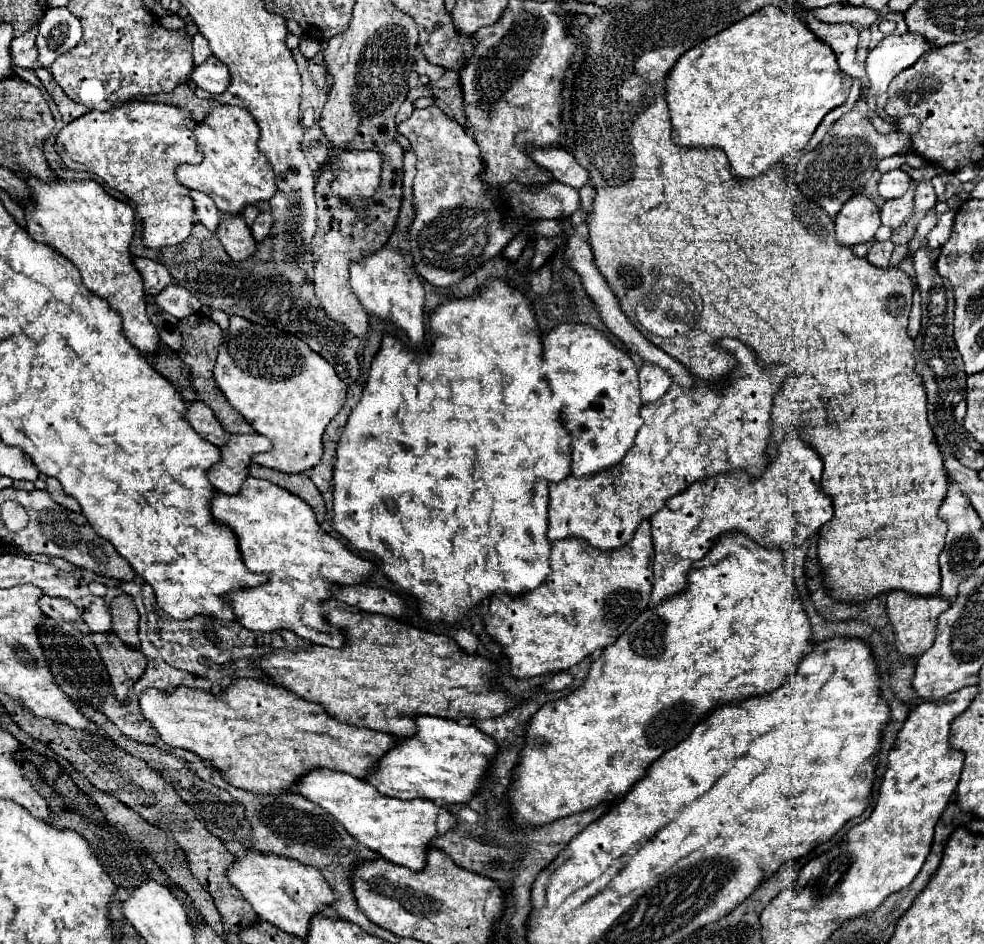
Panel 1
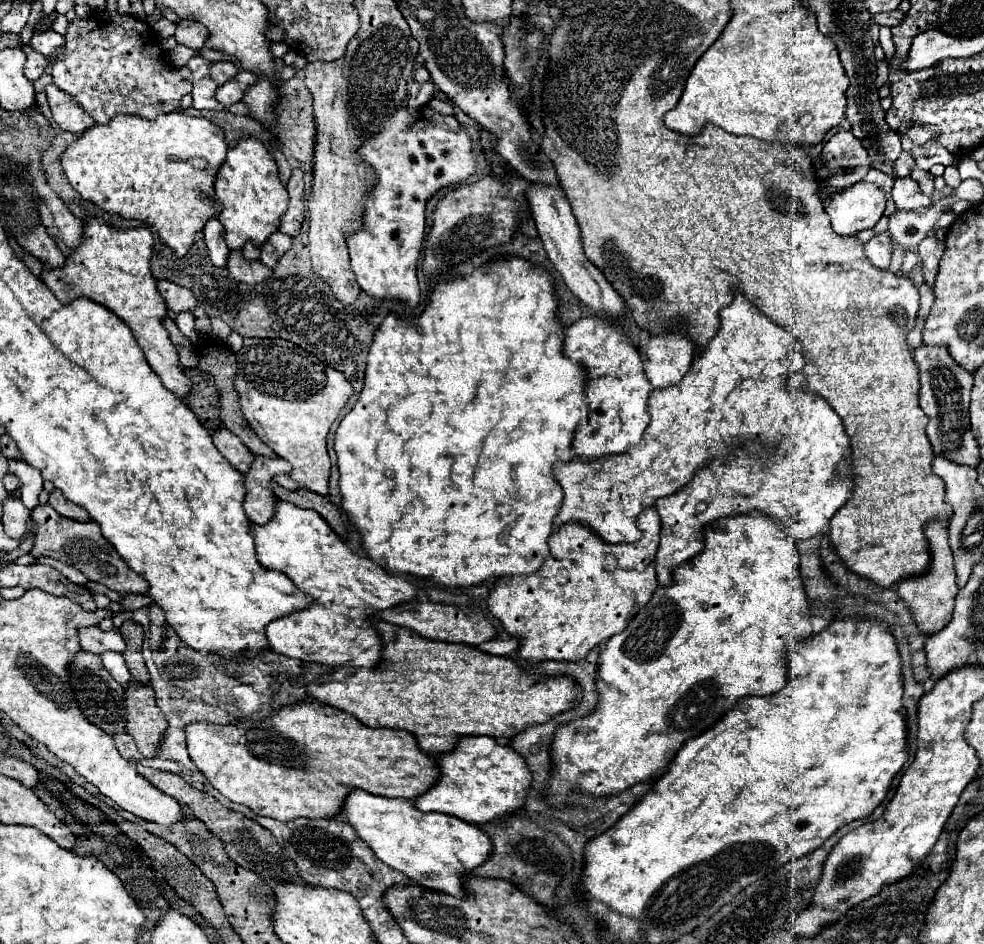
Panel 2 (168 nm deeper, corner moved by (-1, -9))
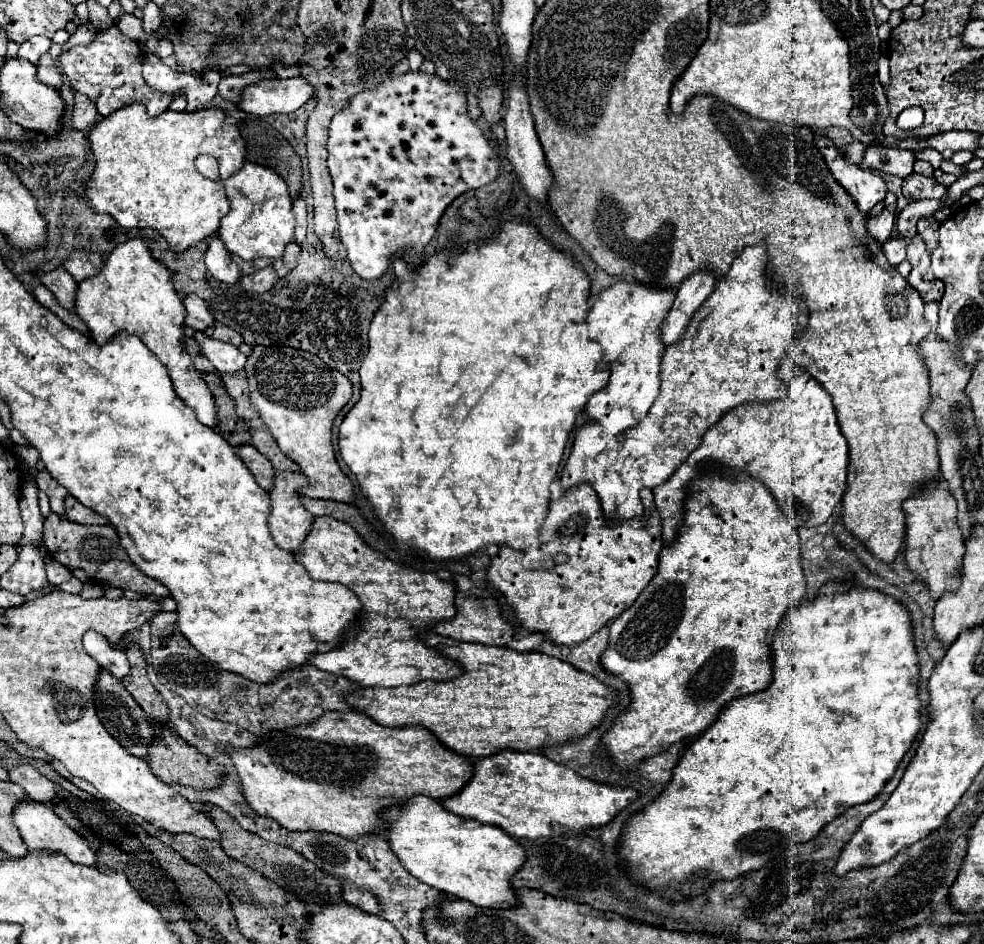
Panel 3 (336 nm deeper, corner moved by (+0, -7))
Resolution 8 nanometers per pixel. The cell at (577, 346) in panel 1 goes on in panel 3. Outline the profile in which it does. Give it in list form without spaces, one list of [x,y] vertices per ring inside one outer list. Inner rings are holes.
[[[618,282],[604,292],[598,294],[594,300],[590,312],[588,312],[588,336],[594,336],[598,344],[602,344],[602,350],[610,362],[610,380],[608,384],[594,392],[586,404],[590,420],[596,420],[604,426],[608,434],[622,434],[630,426],[638,424],[650,410],[652,402],[658,396],[660,390],[660,364],[664,356],[664,344],[660,340],[660,326],[666,318],[666,314],[672,308],[672,302],[676,298],[676,288],[660,288],[660,286],[650,286],[642,282]]]

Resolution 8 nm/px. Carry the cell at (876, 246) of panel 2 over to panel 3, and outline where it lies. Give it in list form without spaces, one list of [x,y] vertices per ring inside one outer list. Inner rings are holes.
[[[882,208],[880,214],[876,214],[874,218],[868,220],[868,230],[880,244],[884,244],[886,238],[890,238],[890,232],[892,232],[892,226],[894,226],[894,218],[896,218],[894,212]]]

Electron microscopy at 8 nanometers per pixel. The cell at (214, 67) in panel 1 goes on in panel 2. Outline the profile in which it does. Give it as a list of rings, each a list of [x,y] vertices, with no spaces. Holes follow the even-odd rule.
[[[241,70],[233,80],[227,80],[225,84],[221,84],[221,86],[215,90],[215,100],[217,100],[221,106],[229,108],[231,104],[235,104],[235,102],[241,100],[243,92],[245,92],[247,86],[251,86],[253,82],[255,82],[255,74]]]

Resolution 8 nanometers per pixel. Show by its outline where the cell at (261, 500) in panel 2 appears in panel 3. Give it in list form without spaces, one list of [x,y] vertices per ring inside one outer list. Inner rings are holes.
[[[276,472],[274,490],[270,492],[270,534],[278,542],[278,546],[288,552],[302,550],[302,544],[314,524],[314,516],[300,502],[298,488],[304,486],[308,486],[304,474]]]

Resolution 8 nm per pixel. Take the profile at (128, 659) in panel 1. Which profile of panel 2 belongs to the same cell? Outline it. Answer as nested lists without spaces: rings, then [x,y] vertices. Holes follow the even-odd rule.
[[[131,680],[125,694],[127,720],[125,728],[135,738],[135,744],[143,756],[153,756],[157,752],[157,744],[161,734],[167,728],[165,716],[155,706],[153,688],[149,684]]]

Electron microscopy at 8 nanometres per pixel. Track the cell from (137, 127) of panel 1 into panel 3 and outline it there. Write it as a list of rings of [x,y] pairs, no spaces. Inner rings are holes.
[[[130,104],[118,112],[112,112],[110,116],[106,116],[102,122],[98,122],[90,134],[90,144],[92,144],[92,152],[94,152],[94,158],[96,158],[96,170],[94,170],[94,178],[90,180],[90,186],[86,186],[86,200],[90,202],[90,206],[96,210],[96,212],[104,212],[104,214],[110,214],[122,228],[152,228],[156,230],[162,238],[166,238],[166,242],[170,244],[170,250],[174,252],[183,252],[194,242],[200,242],[204,240],[206,236],[214,234],[220,226],[220,220],[228,214],[230,210],[230,202],[228,202],[228,196],[226,196],[226,190],[220,182],[216,180],[210,180],[210,178],[204,178],[196,166],[194,166],[194,160],[196,156],[200,154],[210,154],[218,160],[220,164],[220,178],[228,178],[232,176],[234,172],[238,172],[238,168],[244,166],[244,158],[246,158],[246,144],[244,144],[244,138],[240,136],[240,130],[232,124],[226,122],[226,116],[224,116],[224,110],[220,108],[204,108],[204,110],[198,110],[198,112],[172,112],[172,110],[166,110],[164,114],[160,116],[148,116],[146,108],[142,104]]]

